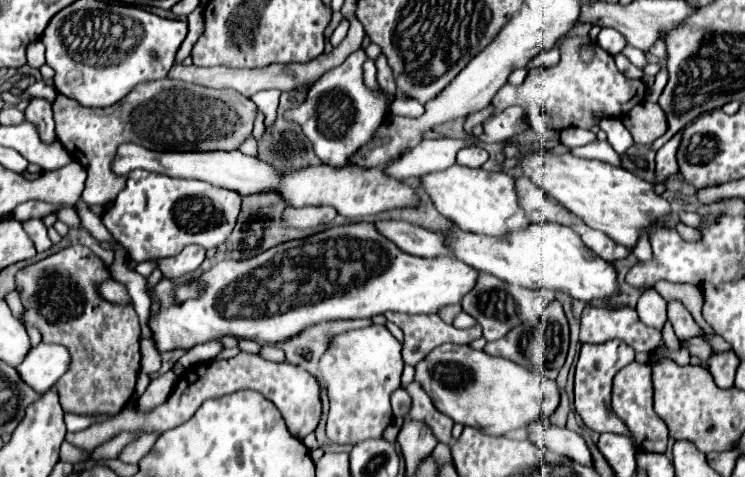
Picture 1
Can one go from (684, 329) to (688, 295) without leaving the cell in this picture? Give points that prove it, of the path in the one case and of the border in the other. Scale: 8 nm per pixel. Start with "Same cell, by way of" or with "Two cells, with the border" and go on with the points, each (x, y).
Two cells, with the border (678, 302), (681, 302), (686, 307), (686, 310), (692, 314), (696, 324), (705, 332), (705, 335)

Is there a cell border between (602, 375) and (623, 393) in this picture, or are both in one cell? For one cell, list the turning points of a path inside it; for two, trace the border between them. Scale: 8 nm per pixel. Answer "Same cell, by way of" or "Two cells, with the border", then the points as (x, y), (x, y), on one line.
Two cells, with the border (635, 362), (628, 364), (628, 366), (622, 368), (614, 376), (611, 407), (613, 413), (630, 429), (637, 447)

